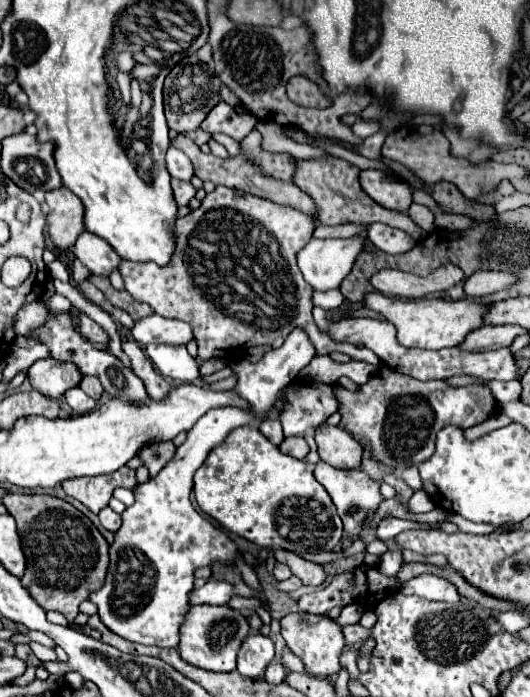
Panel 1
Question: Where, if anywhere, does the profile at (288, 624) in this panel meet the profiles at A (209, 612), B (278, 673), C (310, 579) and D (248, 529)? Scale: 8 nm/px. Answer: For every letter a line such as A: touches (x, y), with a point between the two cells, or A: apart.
A: apart
B: apart
C: apart
D: apart

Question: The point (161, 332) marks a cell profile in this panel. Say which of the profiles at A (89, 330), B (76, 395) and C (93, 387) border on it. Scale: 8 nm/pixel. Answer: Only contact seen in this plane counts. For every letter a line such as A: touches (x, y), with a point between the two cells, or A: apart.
A: apart
B: apart
C: apart

